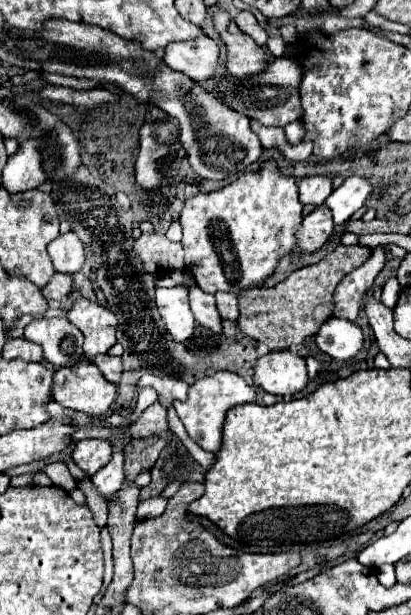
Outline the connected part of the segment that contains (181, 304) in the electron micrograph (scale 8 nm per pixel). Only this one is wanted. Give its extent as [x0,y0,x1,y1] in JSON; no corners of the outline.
[156,286,196,342]

